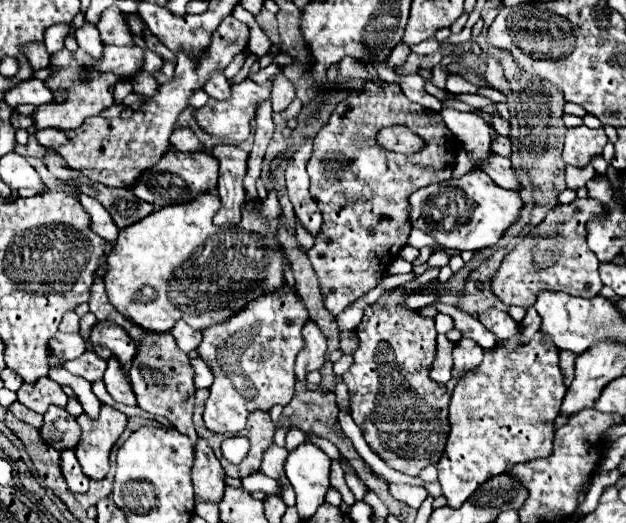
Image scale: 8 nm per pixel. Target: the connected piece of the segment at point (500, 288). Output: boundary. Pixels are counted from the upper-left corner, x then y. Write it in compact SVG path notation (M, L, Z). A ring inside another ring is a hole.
M573 200L571 204L553 206L543 222L539 222L523 240L505 256L501 268L491 278L493 294L507 306L531 306L539 290L571 292L573 296L597 296L603 288L599 280L599 260L585 244L585 222L601 214L597 200Z

